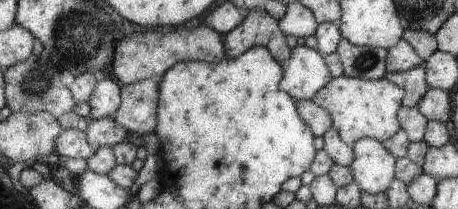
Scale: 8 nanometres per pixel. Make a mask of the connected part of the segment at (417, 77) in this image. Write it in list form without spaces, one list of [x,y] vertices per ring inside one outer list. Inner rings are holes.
[[[423,64],[408,71],[396,73],[387,71],[384,77],[403,87],[403,90],[406,91],[405,100],[402,102],[405,107],[417,106],[430,89],[430,85],[426,81],[426,69]]]

